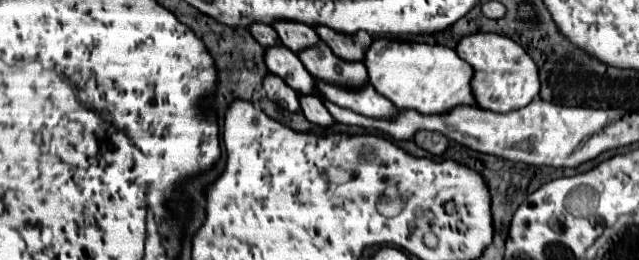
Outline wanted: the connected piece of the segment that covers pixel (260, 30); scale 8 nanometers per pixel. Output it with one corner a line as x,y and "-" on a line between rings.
259,23
259,25
251,25
249,31
251,31
251,35
259,41
259,45
263,45
265,49
275,47
275,45
281,43
281,41
279,41
279,35
277,35
275,29
269,27
269,25
263,25
263,23

